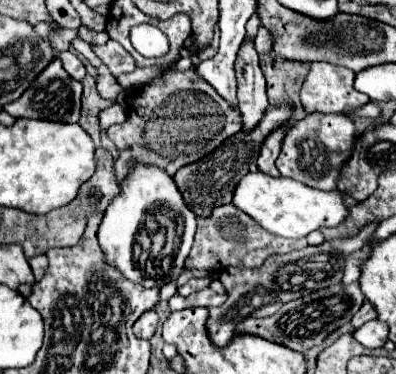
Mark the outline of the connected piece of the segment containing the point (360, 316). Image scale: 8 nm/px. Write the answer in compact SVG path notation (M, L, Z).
M365 301L363 307L357 311L357 315L353 317L351 325L357 329L357 327L361 327L363 323L367 323L367 321L371 321L371 319L377 319L377 311L375 311L375 307L373 307L369 301Z

